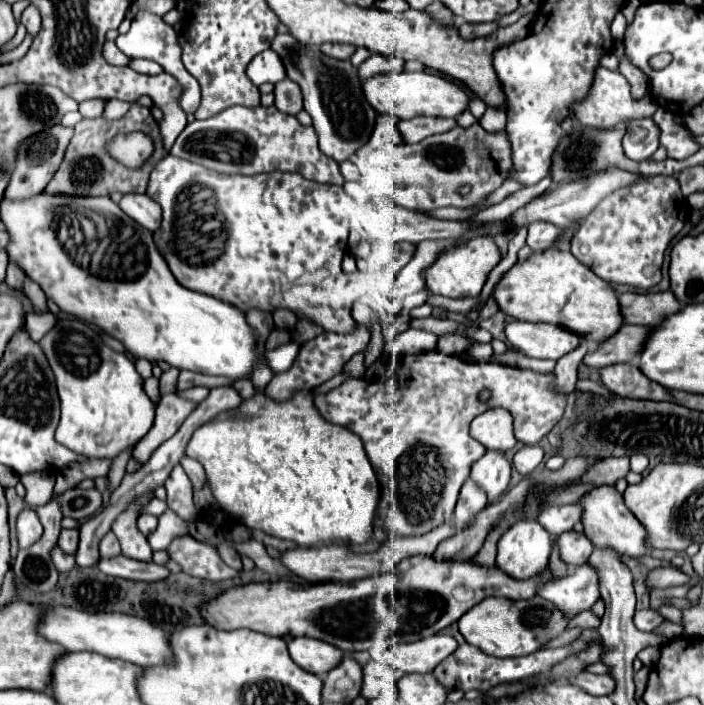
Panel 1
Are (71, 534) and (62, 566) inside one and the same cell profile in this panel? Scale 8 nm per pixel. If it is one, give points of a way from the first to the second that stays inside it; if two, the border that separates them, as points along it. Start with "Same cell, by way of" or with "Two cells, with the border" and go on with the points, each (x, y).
Two cells, with the border (58, 544), (59, 547), (65, 553), (75, 556)

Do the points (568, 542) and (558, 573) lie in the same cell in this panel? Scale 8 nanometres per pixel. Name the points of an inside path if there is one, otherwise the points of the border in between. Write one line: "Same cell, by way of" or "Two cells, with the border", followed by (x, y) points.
Two cells, with the border (558, 536), (557, 541), (560, 549), (561, 559), (563, 559), (565, 563), (568, 563), (568, 566), (570, 566), (571, 568)

